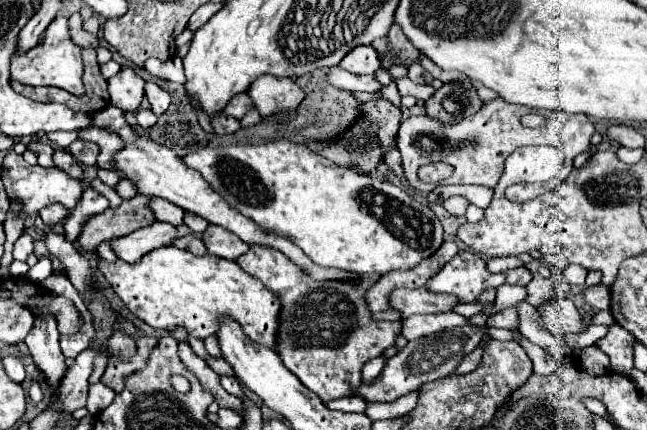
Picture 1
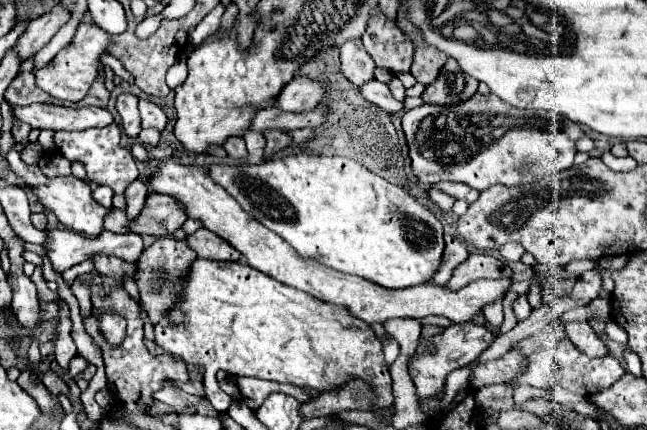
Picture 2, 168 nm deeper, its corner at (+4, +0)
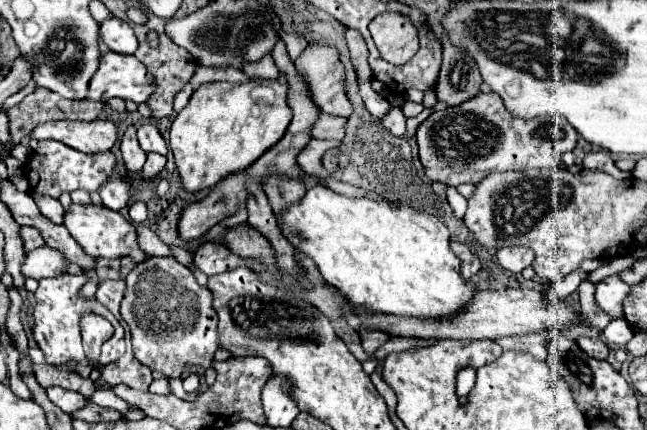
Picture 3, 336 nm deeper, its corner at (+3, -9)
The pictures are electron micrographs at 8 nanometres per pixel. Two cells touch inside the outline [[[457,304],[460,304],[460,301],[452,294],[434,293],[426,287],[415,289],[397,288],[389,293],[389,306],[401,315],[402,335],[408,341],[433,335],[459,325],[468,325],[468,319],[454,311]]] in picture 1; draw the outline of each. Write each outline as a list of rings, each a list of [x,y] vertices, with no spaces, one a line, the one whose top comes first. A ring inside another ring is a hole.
[[[426,287],[397,288],[389,293],[389,306],[395,309],[402,319],[413,314],[451,312],[457,304],[460,304],[460,301],[452,294],[434,293]]]
[[[455,311],[427,315],[413,314],[402,319],[402,335],[406,340],[413,341],[459,325],[468,325],[468,319]]]

